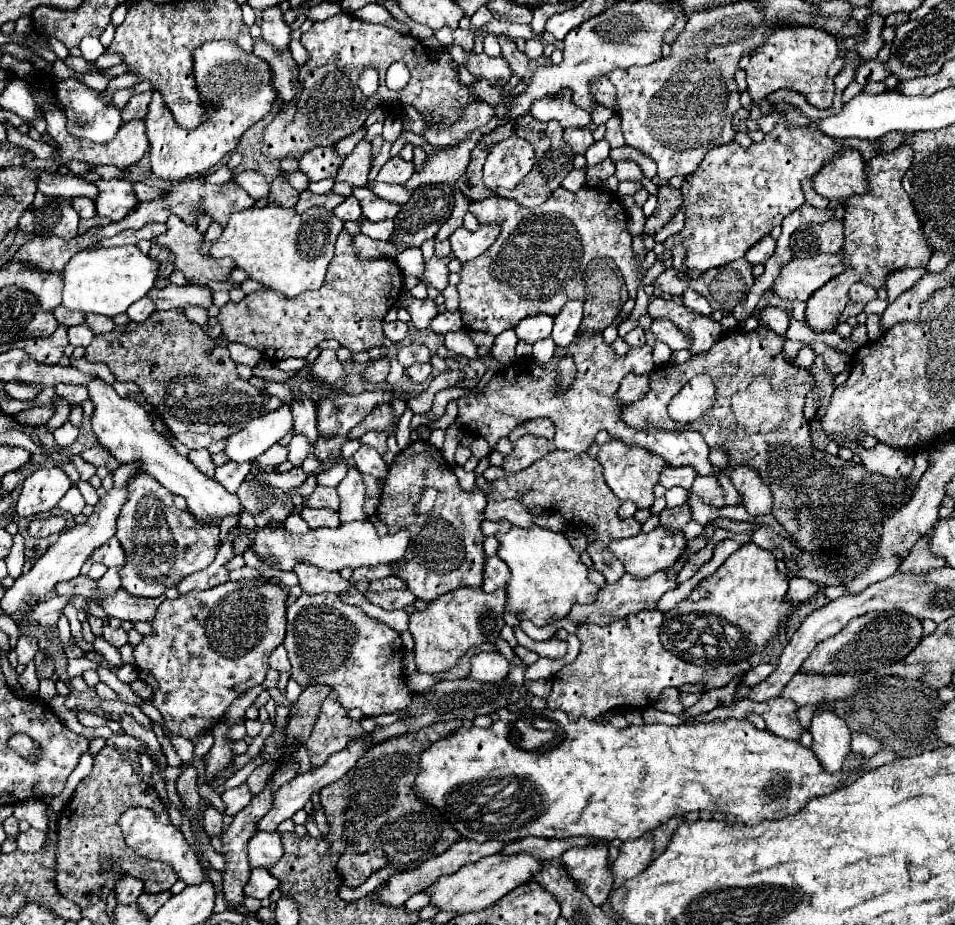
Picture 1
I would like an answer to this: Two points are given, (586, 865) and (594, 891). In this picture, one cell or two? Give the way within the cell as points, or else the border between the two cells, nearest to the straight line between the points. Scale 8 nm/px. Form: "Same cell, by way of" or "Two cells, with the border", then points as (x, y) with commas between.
Same cell, by way of (587, 879)

